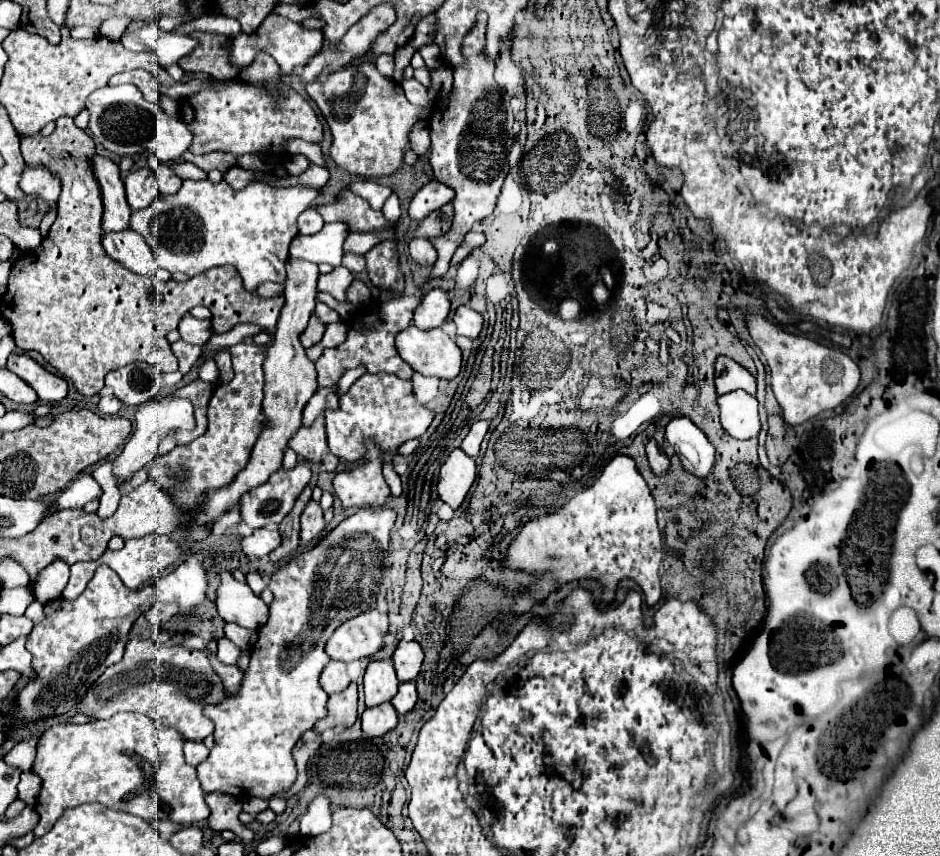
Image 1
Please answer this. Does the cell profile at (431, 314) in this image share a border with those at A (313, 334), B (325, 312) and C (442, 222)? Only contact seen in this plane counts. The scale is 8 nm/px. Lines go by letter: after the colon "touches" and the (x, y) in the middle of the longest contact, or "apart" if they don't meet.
A: apart
B: apart
C: apart

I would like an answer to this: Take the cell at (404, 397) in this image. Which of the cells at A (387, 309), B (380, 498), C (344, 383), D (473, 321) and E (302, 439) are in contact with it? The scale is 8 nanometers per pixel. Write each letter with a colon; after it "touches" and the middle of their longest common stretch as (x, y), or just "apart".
A: touches (390, 373)
B: touches (365, 451)
C: touches (352, 384)
D: apart
E: touches (325, 433)

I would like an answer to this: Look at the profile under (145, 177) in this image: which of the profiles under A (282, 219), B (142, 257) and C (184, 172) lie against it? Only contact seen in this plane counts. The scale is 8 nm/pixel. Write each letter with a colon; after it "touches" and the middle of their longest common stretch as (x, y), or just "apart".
A: touches (147, 206)
B: apart
C: apart

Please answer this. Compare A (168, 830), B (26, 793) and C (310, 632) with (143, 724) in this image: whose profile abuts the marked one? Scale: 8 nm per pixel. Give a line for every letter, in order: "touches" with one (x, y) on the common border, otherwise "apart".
A: touches (166, 820)
B: touches (39, 786)
C: touches (198, 779)

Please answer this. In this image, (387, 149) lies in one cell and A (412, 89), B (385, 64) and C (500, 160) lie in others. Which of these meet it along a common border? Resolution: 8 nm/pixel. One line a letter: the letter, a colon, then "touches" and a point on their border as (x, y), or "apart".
A: touches (413, 102)
B: touches (382, 74)
C: touches (444, 97)

